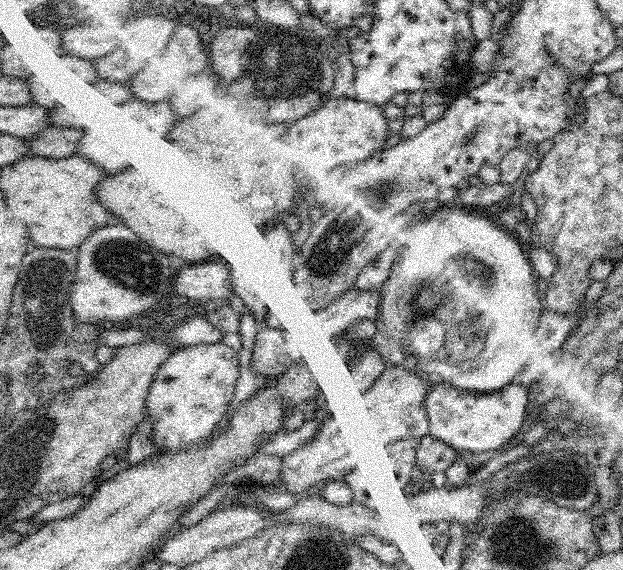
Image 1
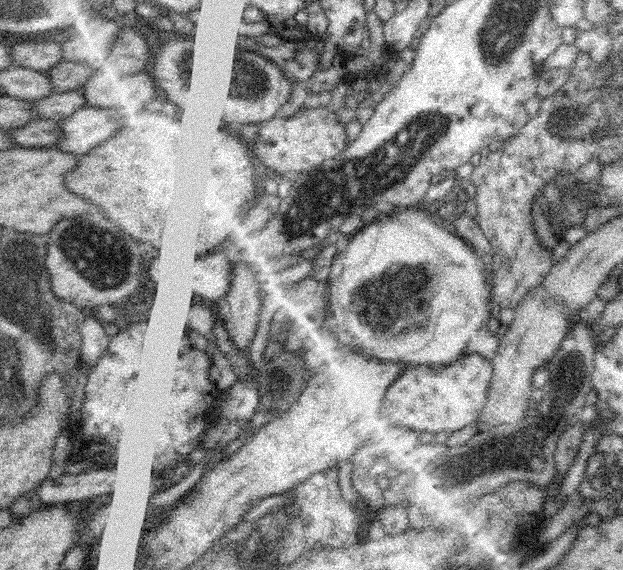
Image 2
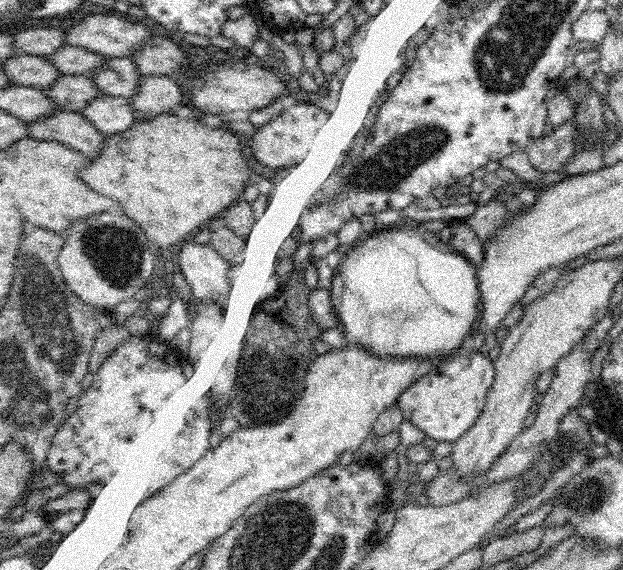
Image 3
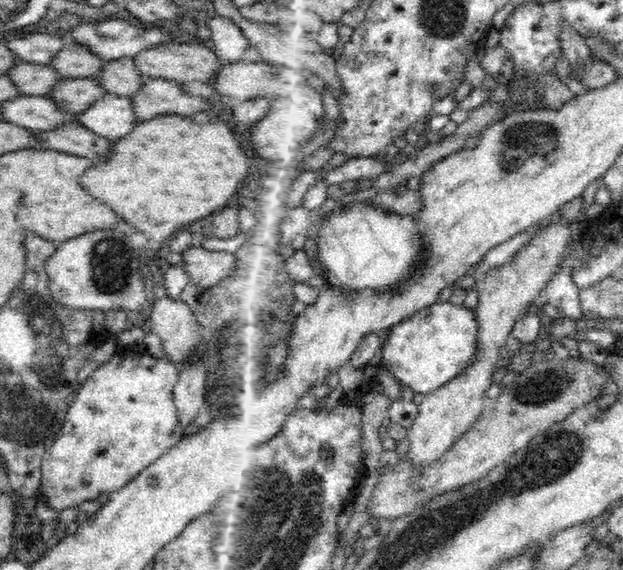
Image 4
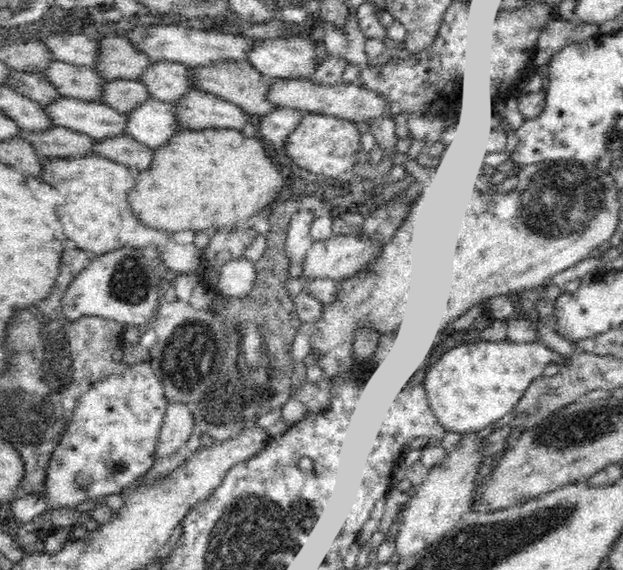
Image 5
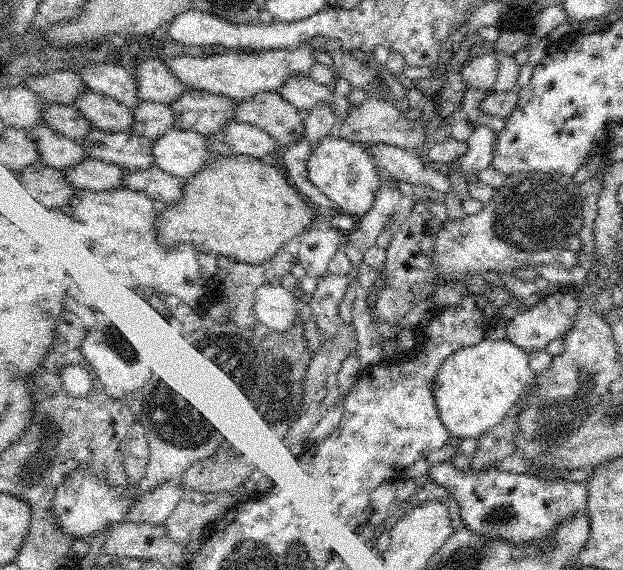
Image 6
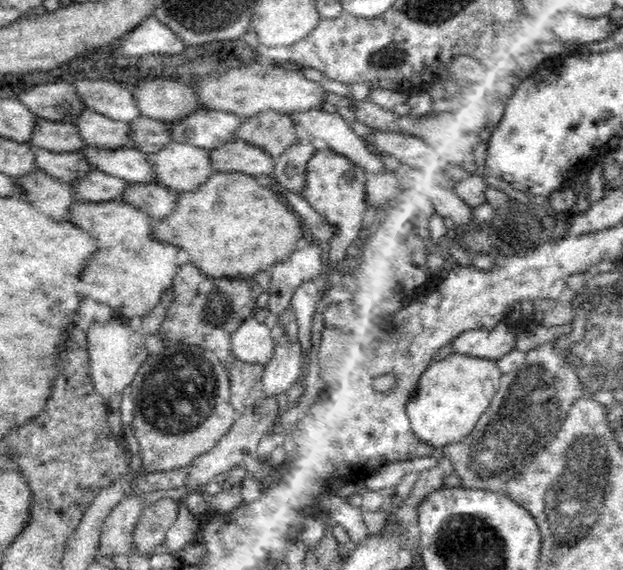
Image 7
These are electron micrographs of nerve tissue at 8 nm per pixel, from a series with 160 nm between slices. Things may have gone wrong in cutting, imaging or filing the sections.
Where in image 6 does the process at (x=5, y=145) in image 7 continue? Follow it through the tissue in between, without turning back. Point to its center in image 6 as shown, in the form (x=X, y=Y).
(x=13, y=151)

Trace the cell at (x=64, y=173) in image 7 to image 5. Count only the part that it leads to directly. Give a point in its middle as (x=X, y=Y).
(x=29, y=115)

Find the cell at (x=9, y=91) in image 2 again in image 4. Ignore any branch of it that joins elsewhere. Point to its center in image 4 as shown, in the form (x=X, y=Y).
(x=33, y=80)

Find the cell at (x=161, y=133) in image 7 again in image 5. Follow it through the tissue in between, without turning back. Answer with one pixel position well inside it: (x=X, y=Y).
(x=124, y=96)

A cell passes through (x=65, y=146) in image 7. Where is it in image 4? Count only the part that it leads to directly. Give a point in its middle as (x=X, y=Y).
(x=0, y=89)

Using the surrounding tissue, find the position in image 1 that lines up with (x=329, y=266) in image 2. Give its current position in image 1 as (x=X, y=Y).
(x=383, y=271)

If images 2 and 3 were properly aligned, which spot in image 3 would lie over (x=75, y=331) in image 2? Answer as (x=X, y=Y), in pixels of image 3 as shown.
(x=82, y=325)

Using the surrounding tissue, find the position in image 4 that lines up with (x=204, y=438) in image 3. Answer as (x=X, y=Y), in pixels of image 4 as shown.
(x=181, y=421)

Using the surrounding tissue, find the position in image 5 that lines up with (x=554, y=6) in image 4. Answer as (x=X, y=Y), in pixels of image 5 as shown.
(x=606, y=57)

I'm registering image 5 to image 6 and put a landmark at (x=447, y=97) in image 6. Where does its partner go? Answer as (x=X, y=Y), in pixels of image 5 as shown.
(x=444, y=79)

